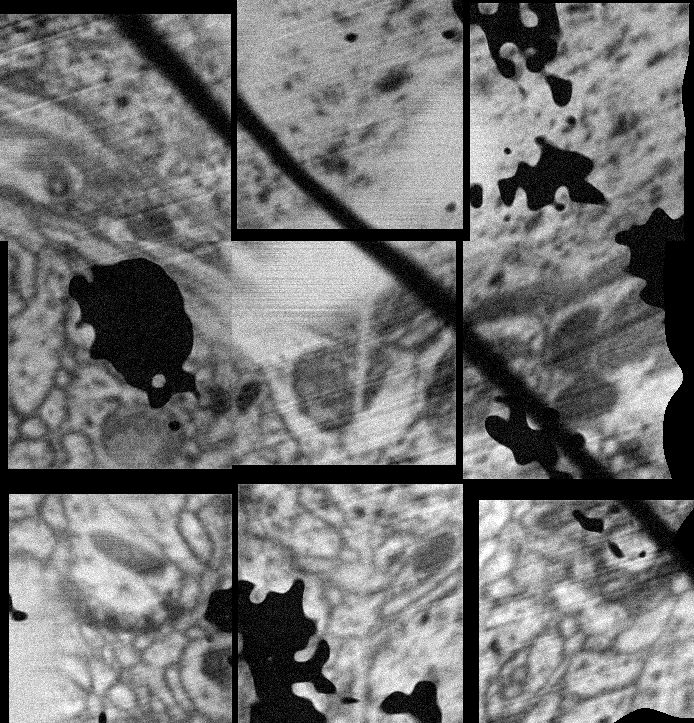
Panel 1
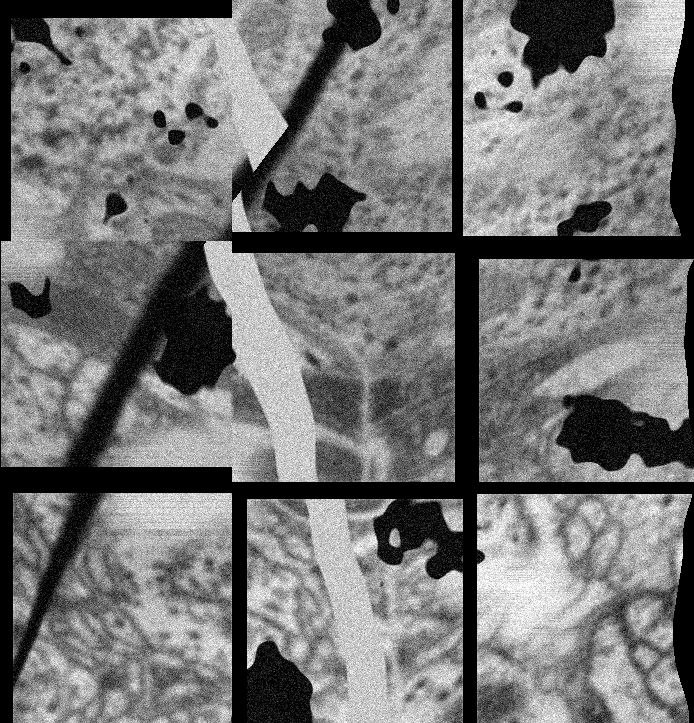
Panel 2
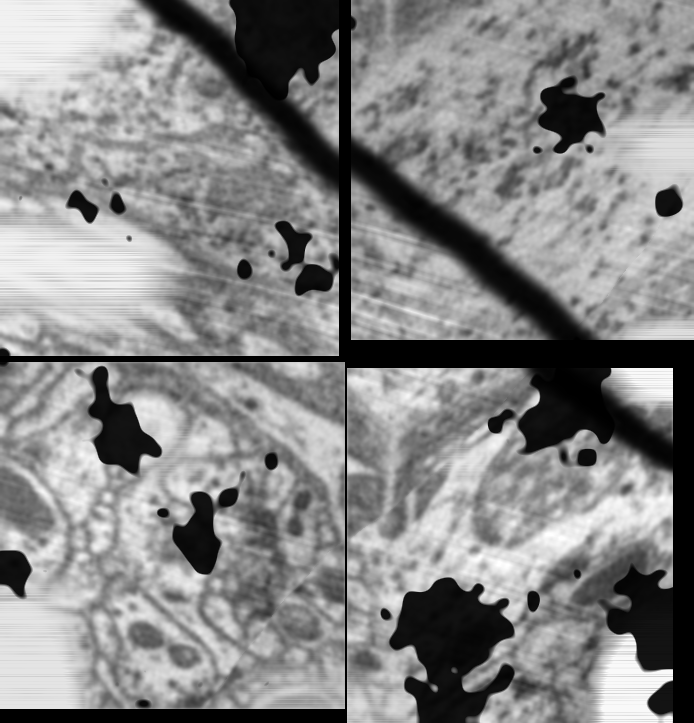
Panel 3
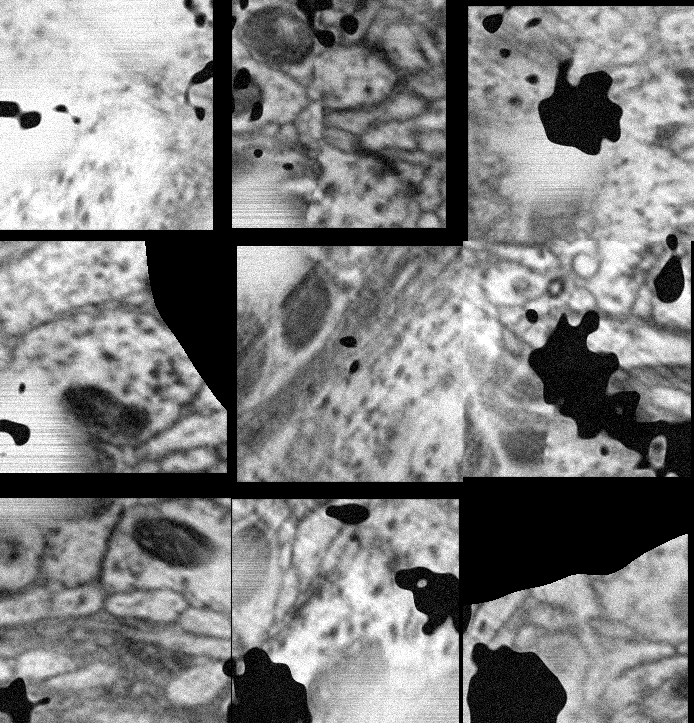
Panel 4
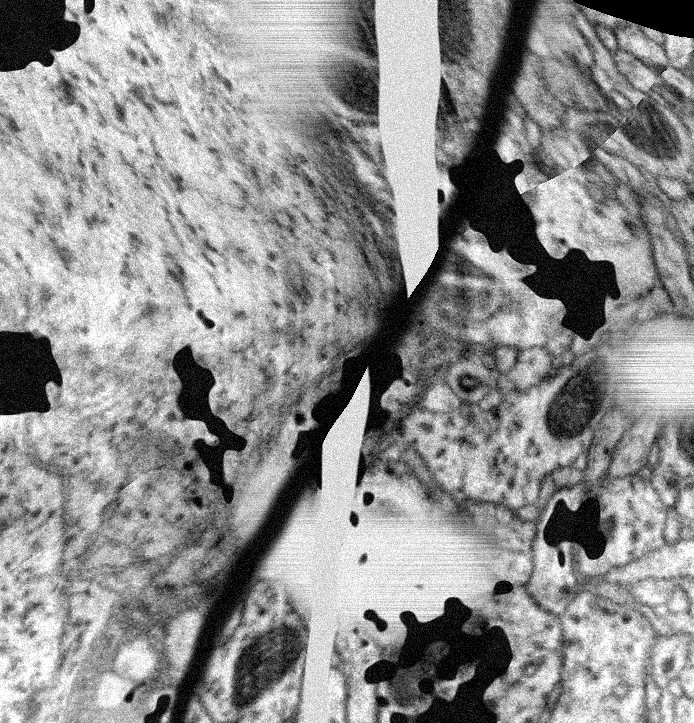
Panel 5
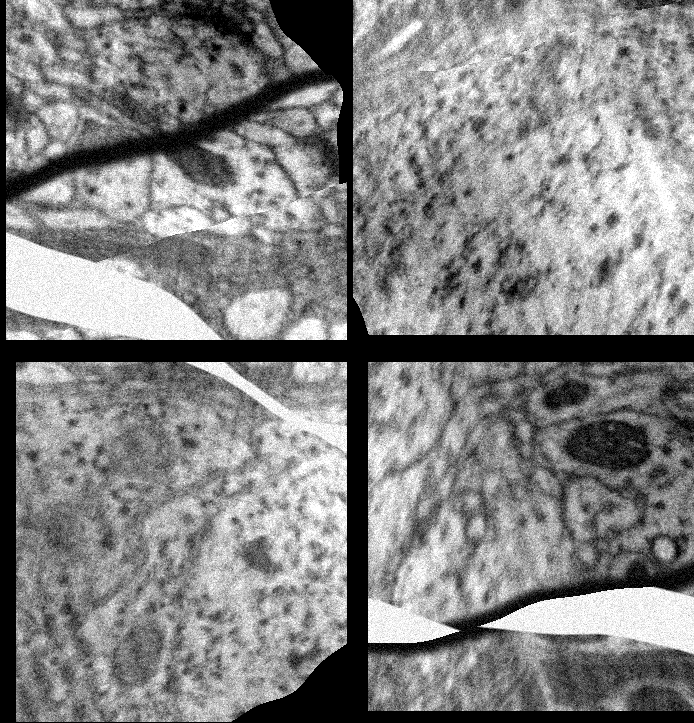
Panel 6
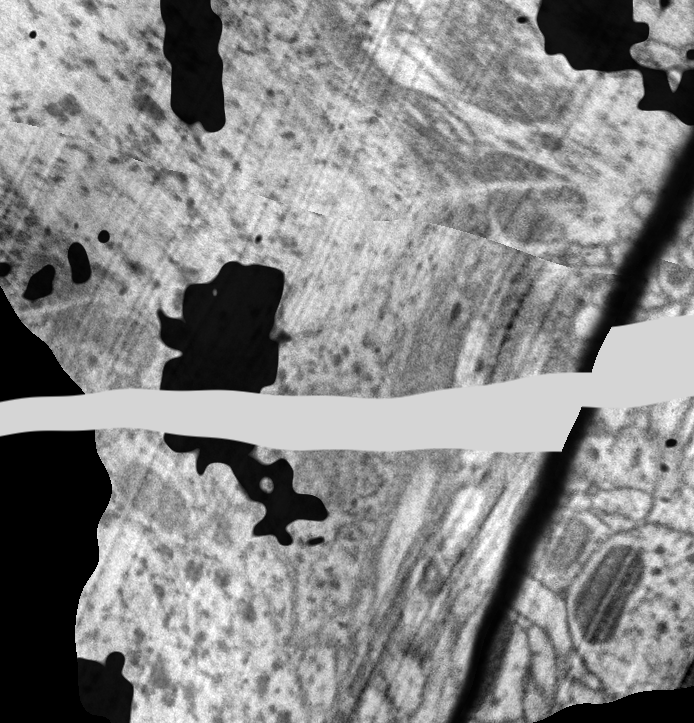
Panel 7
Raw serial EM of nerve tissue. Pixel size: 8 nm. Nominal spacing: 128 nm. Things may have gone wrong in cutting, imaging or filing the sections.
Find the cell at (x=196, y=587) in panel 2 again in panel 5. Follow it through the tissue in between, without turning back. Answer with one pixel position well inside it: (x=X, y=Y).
(x=532, y=367)

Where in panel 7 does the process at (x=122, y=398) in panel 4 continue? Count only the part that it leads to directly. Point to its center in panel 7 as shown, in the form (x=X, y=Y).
(x=638, y=610)

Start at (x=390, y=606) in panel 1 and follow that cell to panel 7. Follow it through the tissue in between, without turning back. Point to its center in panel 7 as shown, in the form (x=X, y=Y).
(x=667, y=54)

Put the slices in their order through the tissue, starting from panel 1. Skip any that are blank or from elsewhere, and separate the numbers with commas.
1, 3, 7, 5, 4, 6, 2

